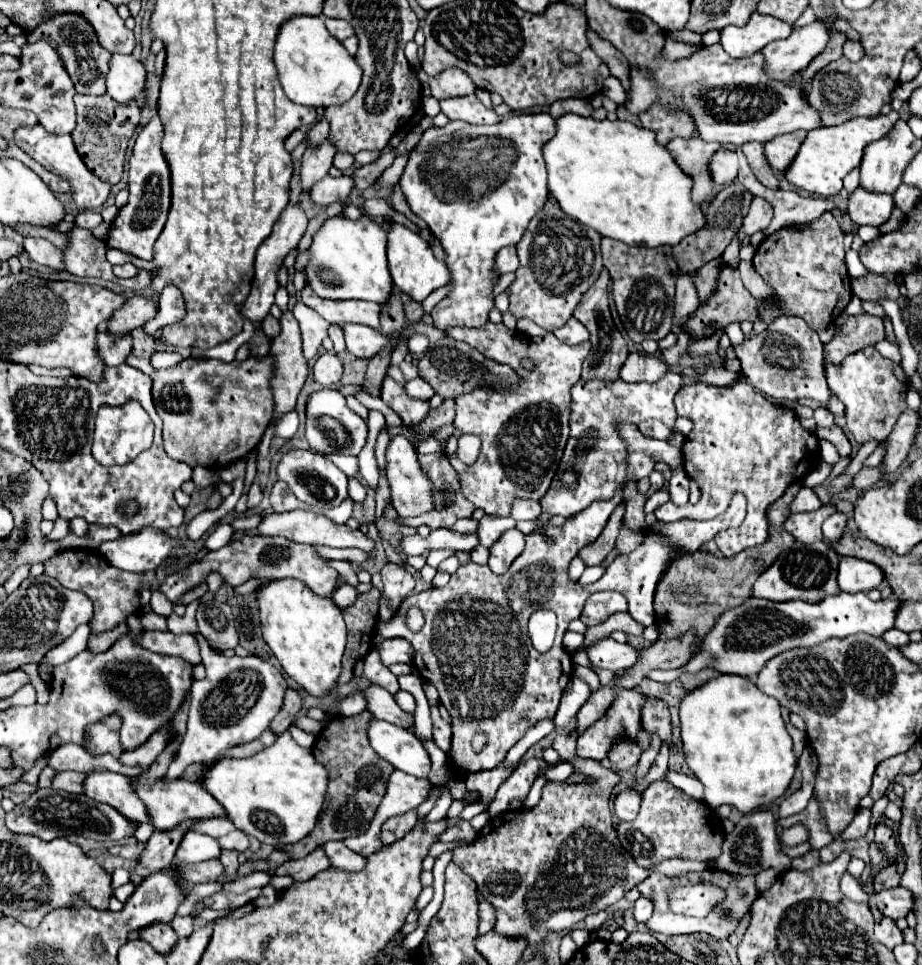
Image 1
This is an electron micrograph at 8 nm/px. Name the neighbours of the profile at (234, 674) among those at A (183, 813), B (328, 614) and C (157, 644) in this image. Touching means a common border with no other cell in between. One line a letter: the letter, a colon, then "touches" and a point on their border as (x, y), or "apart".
A: touches (172, 780)
B: touches (281, 670)
C: touches (199, 648)

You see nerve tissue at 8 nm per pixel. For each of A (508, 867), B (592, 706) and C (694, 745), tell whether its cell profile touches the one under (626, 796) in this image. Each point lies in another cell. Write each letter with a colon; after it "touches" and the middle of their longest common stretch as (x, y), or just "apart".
A: touches (611, 802)
B: apart
C: apart

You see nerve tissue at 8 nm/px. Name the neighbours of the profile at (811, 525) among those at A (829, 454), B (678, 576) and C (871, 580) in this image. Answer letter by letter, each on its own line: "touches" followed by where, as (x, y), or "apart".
A: apart
B: touches (787, 530)
C: apart

